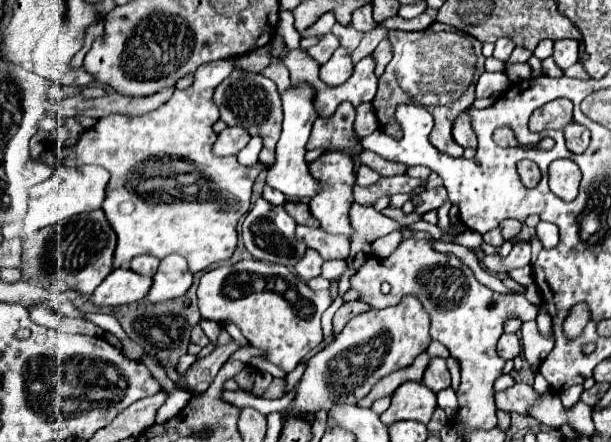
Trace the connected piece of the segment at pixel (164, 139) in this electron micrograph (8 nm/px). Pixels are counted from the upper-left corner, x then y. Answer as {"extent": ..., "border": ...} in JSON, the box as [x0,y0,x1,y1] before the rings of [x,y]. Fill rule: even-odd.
{"extent":[30,57,264,273],"border":[[[228,57],[202,65],[194,73],[194,83],[188,89],[176,91],[168,103],[146,115],[112,113],[98,119],[96,125],[86,129],[72,147],[64,149],[62,159],[58,157],[58,149],[44,149],[38,159],[30,159],[30,163],[48,163],[52,169],[62,163],[68,167],[74,167],[76,163],[96,163],[110,173],[102,209],[118,235],[114,267],[128,267],[136,255],[154,255],[162,259],[170,253],[178,253],[188,261],[188,269],[196,273],[216,261],[228,259],[234,253],[238,243],[238,221],[244,213],[250,211],[252,183],[264,167],[244,167],[236,161],[236,157],[216,157],[212,153],[212,143],[216,141],[212,125],[218,121],[218,109],[212,103],[212,91],[236,69],[236,59],[238,57]]]}

